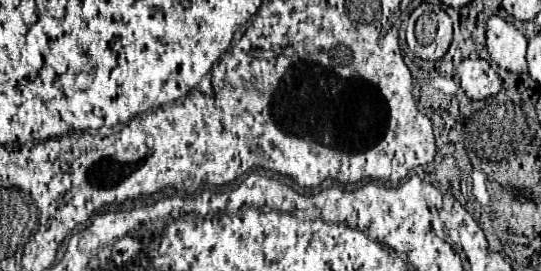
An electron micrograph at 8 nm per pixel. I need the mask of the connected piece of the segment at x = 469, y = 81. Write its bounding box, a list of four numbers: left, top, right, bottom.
[457,59,501,101]

